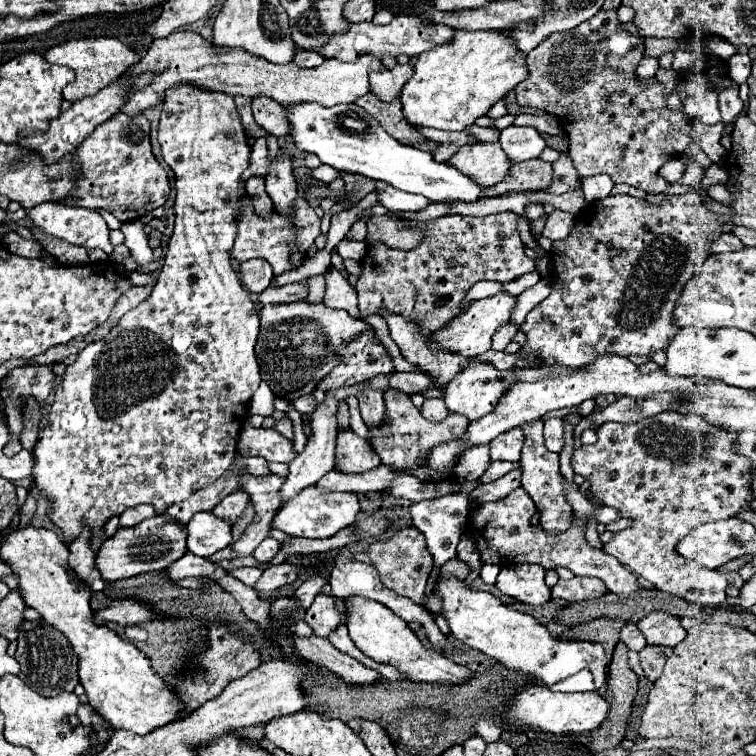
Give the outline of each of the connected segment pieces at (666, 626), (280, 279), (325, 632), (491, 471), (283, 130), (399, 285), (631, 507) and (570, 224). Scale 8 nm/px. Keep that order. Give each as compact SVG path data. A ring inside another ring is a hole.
M653 611L643 619L639 619L637 627L651 645L675 647L685 639L685 629L681 627L681 619L671 613Z
M325 245L323 249L319 249L313 257L309 257L299 269L293 269L291 273L287 273L287 275L277 275L275 279L273 279L273 287L279 287L279 285L287 285L287 283L297 283L297 281L305 281L305 279L309 279L309 277L313 277L313 275L323 275L327 269L329 269L329 265L331 265L331 247L329 245Z
M319 593L307 609L305 621L317 637L329 637L329 633L333 633L341 623L347 623L347 609L339 609L333 595Z
M495 461L495 463L491 463L491 465L487 467L487 471L485 471L483 475L481 475L479 483L489 483L489 481L495 481L495 479L499 479L499 477L507 475L509 471L517 469L517 467L519 467L519 463L507 463L507 461Z
M267 97L253 99L253 117L259 127L263 127L269 135L287 137L291 133L291 123L287 121L287 109Z
M515 213L487 217L443 215L431 221L407 221L403 225L421 229L425 237L411 251L391 249L385 243L369 245L367 255L361 259L361 275L355 283L361 317L385 307L437 331L461 311L461 301L473 283L483 279L507 283L535 269L533 259L523 253Z
M665 411L633 425L601 425L597 429L597 441L593 445L575 449L571 463L575 473L589 479L593 495L603 505L611 505L619 509L623 517L635 521L631 529L615 533L613 541L605 545L605 551L609 555L613 555L621 565L627 565L635 575L647 579L649 583L653 583L653 587L665 593L677 595L701 607L725 603L727 579L719 575L719 581L713 581L713 571L703 573L703 569L691 569L687 559L675 553L675 547L699 525L735 517L735 513L743 511L747 507L747 501L751 499L751 463L731 451L731 433L711 429L711 425L707 425L701 417L681 417L675 411ZM693 447L701 447L699 457L693 457Z
M555 209L547 217L547 227L543 231L543 237L552 241L565 239L575 225L575 218L576 216L571 213Z

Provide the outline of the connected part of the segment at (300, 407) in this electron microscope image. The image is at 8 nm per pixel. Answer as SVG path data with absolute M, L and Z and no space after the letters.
M313 393L303 395L303 397L295 399L293 405L295 405L295 409L297 409L301 415L307 417L307 415L311 415L311 413L315 411L315 407L317 407L317 403L315 403L315 395L313 395Z

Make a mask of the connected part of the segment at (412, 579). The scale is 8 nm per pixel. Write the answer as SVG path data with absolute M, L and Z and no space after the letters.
M413 525L399 527L389 539L373 541L367 547L367 555L371 559L371 565L379 571L381 583L387 589L391 589L391 591L395 591L399 595L405 595L415 603L421 603L421 599L425 595L425 585L427 585L429 573L433 571L435 561L433 561L429 549L427 549L425 537L423 537L423 533L419 529L415 529Z

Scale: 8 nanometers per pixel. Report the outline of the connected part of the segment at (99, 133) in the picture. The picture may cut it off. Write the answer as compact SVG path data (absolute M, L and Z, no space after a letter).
M115 115L95 127L95 131L77 147L79 165L83 165L83 181L75 189L75 197L63 203L87 209L105 209L121 223L141 219L145 213L165 205L171 189L167 171L151 153L147 117Z

